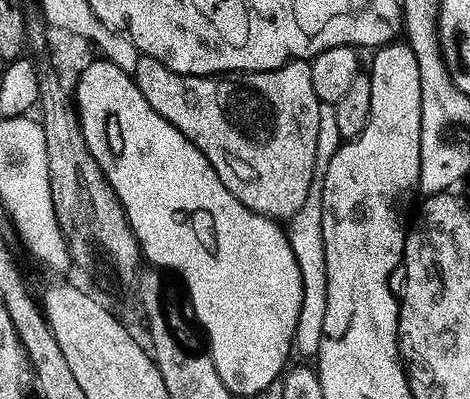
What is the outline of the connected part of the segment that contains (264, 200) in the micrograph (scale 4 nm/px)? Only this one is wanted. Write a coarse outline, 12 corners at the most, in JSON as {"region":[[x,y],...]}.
{"region":[[141,55],[146,102],[252,212],[318,176],[307,60],[239,78]]}

